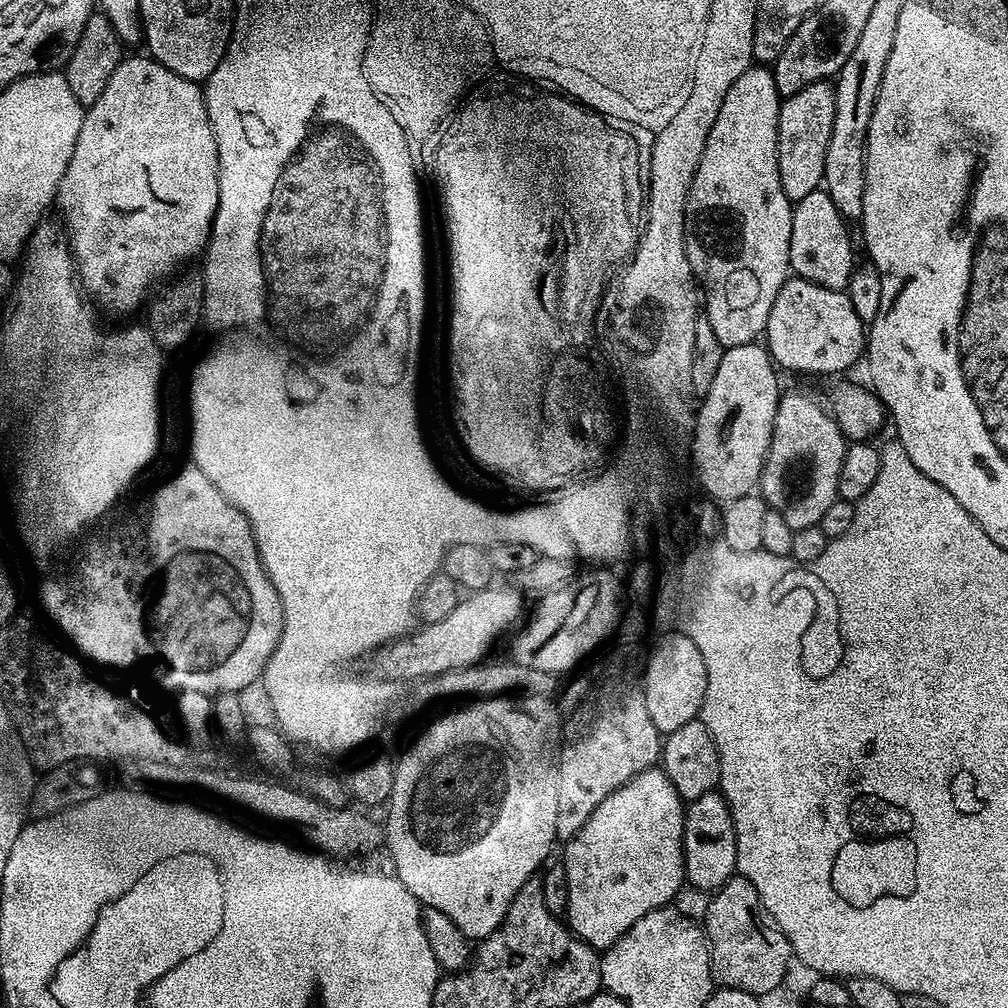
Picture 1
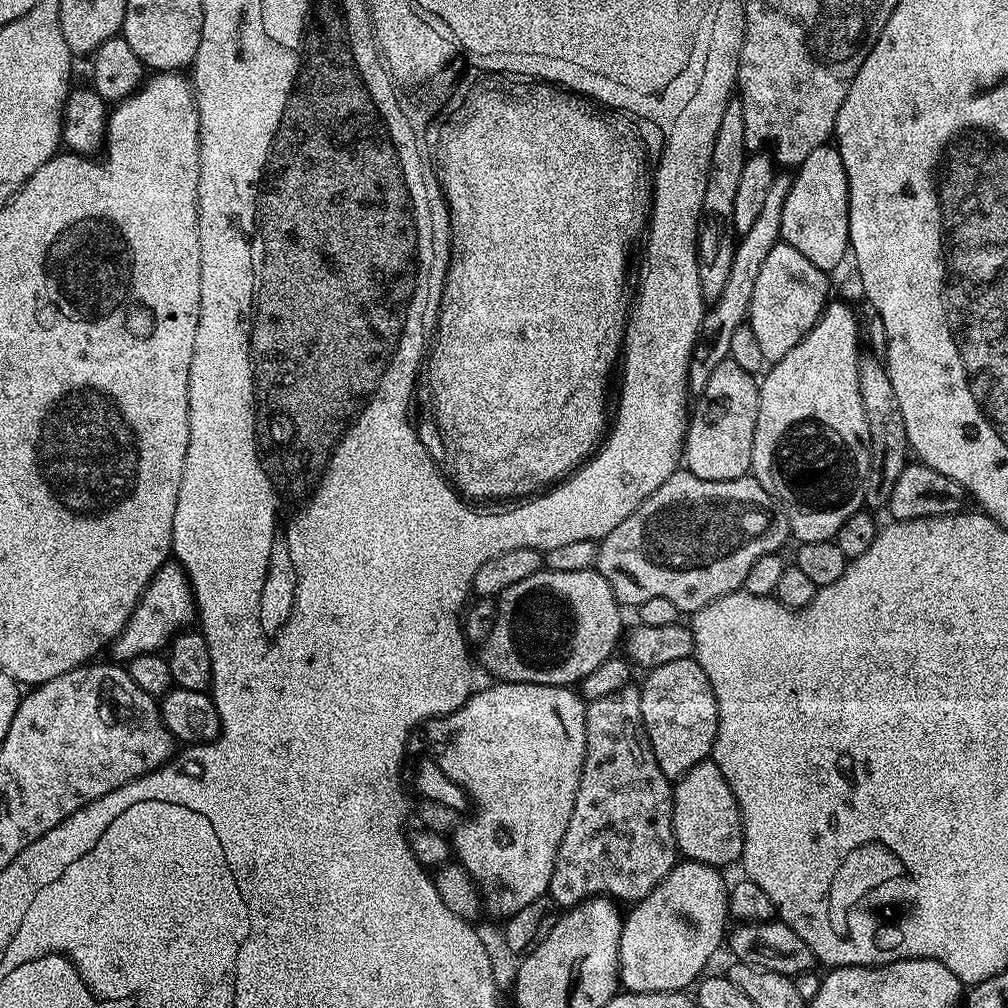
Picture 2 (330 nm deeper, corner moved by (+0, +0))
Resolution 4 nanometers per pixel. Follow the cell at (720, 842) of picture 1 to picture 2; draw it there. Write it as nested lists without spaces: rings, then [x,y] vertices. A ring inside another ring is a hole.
[[[681,859],[676,867],[672,868],[670,874],[664,879],[659,887],[650,893],[644,900],[635,903],[632,913],[629,916],[625,915],[622,920],[620,930],[620,967],[618,969],[618,980],[621,985],[629,992],[684,992],[691,989],[693,985],[701,979],[704,967],[712,960],[712,955],[719,950],[720,944],[722,948],[722,939],[725,937],[724,919],[729,919],[730,913],[728,910],[728,893],[726,891],[726,883],[719,871],[709,867],[708,864],[699,864],[693,860]]]

